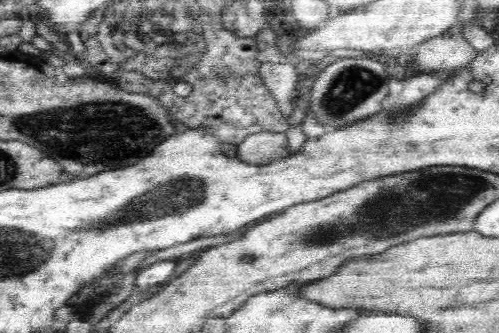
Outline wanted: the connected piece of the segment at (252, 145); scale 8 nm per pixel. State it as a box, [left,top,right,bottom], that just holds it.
[236,131,293,164]

